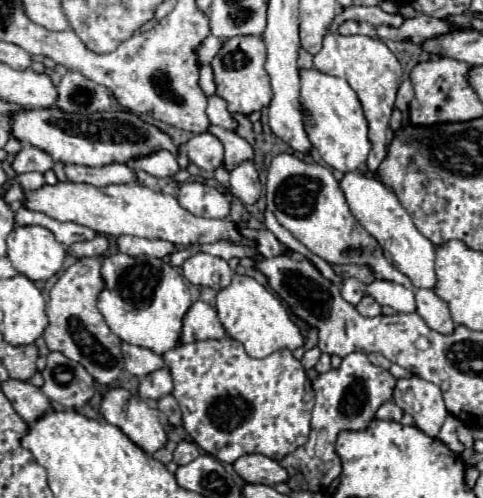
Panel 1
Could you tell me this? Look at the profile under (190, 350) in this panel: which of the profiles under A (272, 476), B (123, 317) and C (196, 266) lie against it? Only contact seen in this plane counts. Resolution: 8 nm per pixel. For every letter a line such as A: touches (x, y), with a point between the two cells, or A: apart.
A: touches (258, 454)
B: touches (170, 348)
C: apart

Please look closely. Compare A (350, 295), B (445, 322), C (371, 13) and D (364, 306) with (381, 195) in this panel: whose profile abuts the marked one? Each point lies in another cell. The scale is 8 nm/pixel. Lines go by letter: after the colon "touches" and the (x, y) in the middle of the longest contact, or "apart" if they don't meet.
A: apart
B: touches (424, 287)
C: apart
D: apart

